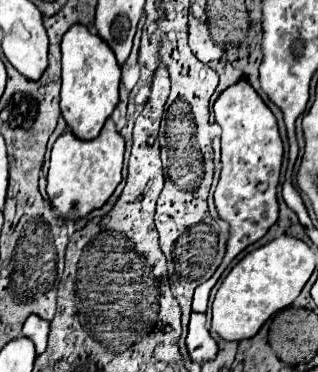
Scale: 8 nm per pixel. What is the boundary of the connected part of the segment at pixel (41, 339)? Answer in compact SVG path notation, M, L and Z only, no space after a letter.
M31 314L31 316L27 318L27 322L23 324L23 336L29 338L29 340L35 344L35 348L37 348L37 356L39 356L39 354L43 354L45 348L47 348L49 324L47 324L45 320L41 320L39 316Z

